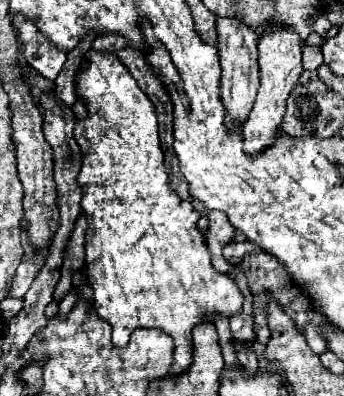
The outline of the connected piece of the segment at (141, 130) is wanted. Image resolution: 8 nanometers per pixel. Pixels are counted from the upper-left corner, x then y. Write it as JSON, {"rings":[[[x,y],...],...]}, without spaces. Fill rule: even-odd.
{"rings":[[[90,51],[86,55],[88,59],[88,67],[76,75],[76,91],[78,97],[82,97],[82,101],[88,107],[88,119],[86,121],[78,121],[74,127],[74,137],[84,153],[84,161],[82,161],[82,169],[78,175],[78,183],[82,187],[82,211],[88,217],[88,231],[86,231],[86,269],[88,269],[88,283],[94,289],[94,307],[96,313],[108,321],[112,325],[112,343],[116,347],[124,347],[132,335],[134,329],[138,327],[158,327],[162,331],[166,331],[168,335],[172,335],[174,339],[174,363],[170,367],[170,373],[180,373],[190,365],[190,357],[192,357],[192,327],[200,321],[214,321],[214,315],[234,315],[242,309],[242,293],[238,289],[238,285],[234,283],[234,279],[226,273],[218,273],[212,263],[210,263],[210,253],[206,247],[206,239],[202,233],[196,231],[196,221],[200,219],[200,213],[196,211],[196,207],[190,201],[180,199],[168,185],[168,175],[164,169],[164,153],[160,149],[160,137],[158,137],[158,119],[156,119],[156,111],[154,105],[150,103],[150,99],[146,97],[146,93],[136,85],[136,79],[130,75],[130,71],[126,69],[126,65],[114,55],[114,53],[94,53]]]}

